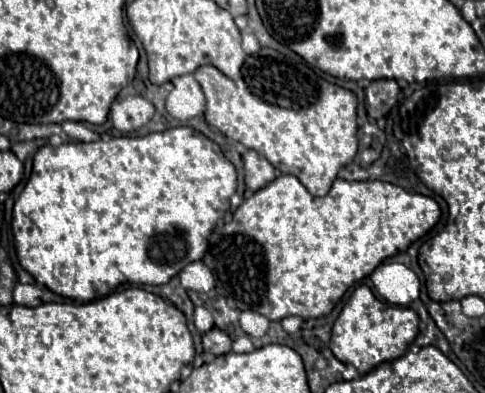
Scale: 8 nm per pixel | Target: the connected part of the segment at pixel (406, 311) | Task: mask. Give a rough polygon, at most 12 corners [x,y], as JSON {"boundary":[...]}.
{"boundary":[[358,285],[330,351],[366,375],[406,353],[416,311]]}

